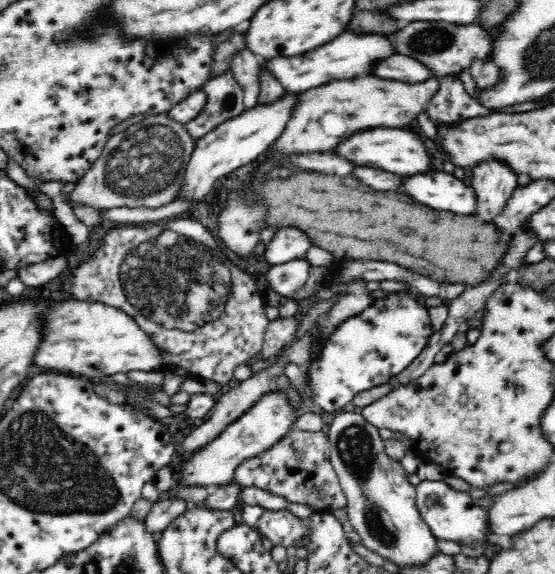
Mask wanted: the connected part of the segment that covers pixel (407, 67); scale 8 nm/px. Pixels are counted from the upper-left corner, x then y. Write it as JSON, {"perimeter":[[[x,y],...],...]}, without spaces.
{"perimeter":[[[393,55],[389,59],[383,59],[379,65],[373,67],[373,75],[389,80],[411,81],[411,83],[437,77],[429,67],[423,65],[423,62],[408,55]]]}

